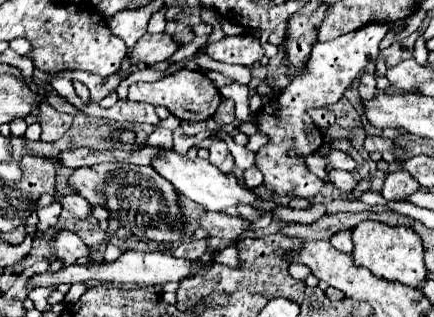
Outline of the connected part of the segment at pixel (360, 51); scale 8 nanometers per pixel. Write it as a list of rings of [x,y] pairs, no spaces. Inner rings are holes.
[[[370,23],[364,29],[352,31],[348,35],[340,35],[326,43],[316,43],[304,71],[290,79],[290,83],[282,89],[278,97],[274,97],[262,111],[256,115],[258,133],[268,137],[268,143],[256,151],[256,167],[264,175],[264,187],[280,197],[316,197],[324,185],[320,177],[308,171],[304,157],[316,153],[324,139],[320,139],[320,129],[314,125],[310,117],[310,109],[330,107],[340,101],[346,87],[352,85],[356,77],[370,65],[370,61],[378,59],[380,41],[388,33],[388,25]],[[294,149],[296,155],[288,157],[286,153]]]

